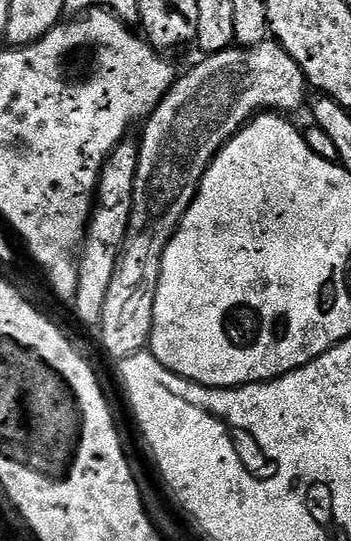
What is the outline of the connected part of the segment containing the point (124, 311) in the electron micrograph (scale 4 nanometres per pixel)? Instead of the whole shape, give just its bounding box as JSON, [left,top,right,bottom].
[98,41,309,361]

